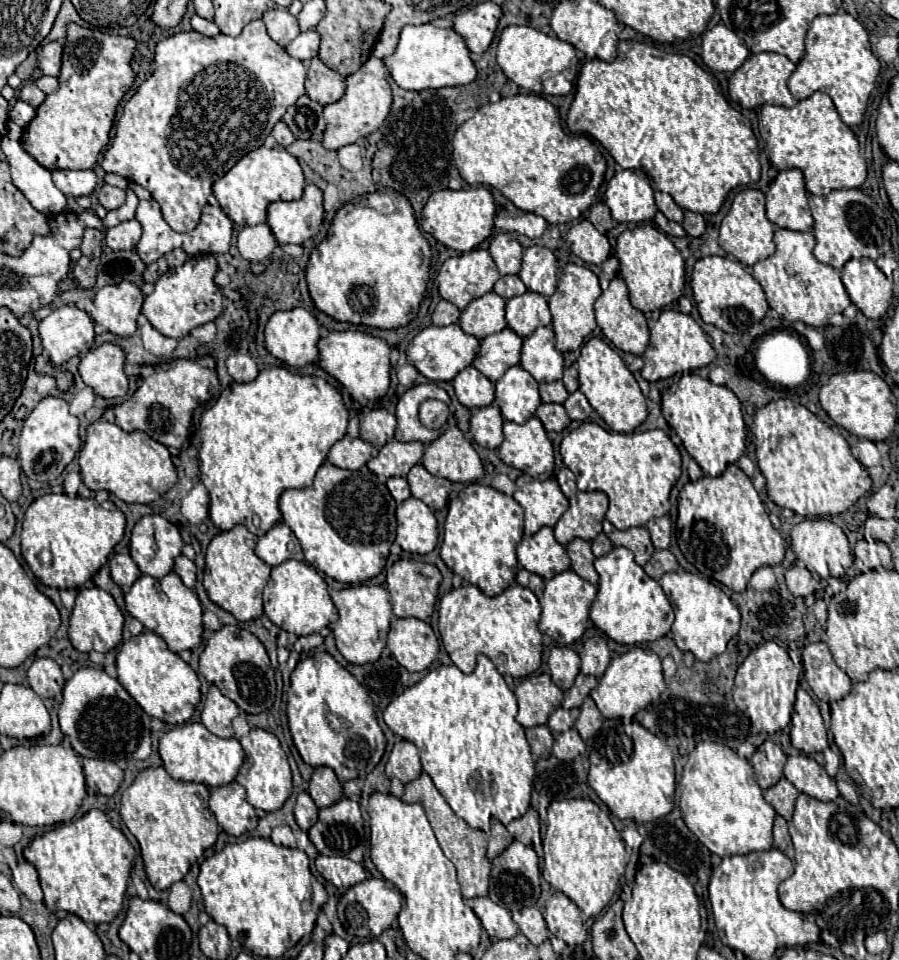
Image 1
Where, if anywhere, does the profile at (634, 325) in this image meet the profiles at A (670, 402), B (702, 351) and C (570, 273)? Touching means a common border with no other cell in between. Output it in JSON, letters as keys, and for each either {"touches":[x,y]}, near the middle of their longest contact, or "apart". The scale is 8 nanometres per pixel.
{"A":"apart","B":{"touches":[648,341]},"C":{"touches":[594,311]}}

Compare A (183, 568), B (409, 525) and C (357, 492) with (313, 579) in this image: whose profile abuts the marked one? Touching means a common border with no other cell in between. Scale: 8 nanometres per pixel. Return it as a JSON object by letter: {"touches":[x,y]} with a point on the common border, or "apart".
{"A":"apart","B":"apart","C":{"touches":[312,566]}}

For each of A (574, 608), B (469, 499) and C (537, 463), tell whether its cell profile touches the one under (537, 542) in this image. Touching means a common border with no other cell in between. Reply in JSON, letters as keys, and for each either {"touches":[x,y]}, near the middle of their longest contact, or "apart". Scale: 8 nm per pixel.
{"A":{"touches":[558,573]},"B":{"touches":[516,553]},"C":"apart"}

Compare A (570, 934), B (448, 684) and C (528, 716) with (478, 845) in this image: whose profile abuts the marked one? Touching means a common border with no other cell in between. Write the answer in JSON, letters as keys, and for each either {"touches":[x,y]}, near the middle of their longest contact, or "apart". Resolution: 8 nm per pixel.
{"A":"apart","B":{"touches":[450,806]},"C":"apart"}

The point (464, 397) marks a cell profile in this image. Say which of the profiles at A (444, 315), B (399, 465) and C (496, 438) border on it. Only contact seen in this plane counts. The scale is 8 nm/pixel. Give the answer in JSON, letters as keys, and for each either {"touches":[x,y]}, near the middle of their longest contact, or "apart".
{"A":"apart","B":"apart","C":{"touches":[483,406]}}

